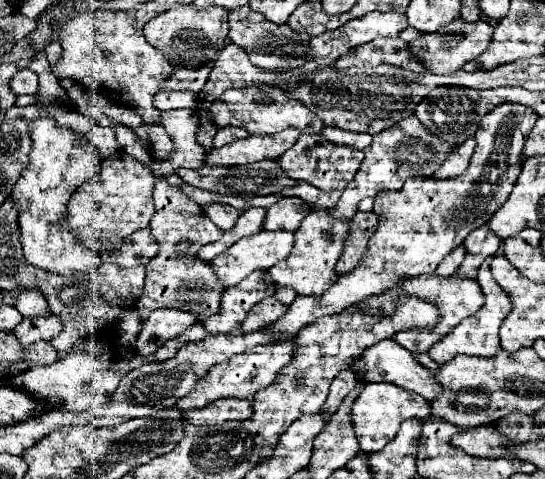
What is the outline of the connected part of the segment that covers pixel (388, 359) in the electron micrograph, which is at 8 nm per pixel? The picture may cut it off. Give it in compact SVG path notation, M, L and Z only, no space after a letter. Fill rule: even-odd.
M380 340L378 344L366 348L362 352L362 356L358 360L354 360L352 368L350 368L358 378L366 378L368 382L390 382L390 384L398 384L406 390L412 390L420 396L424 396L426 400L434 400L440 394L440 384L436 384L436 380L432 378L432 374L420 366L412 354L406 348L400 348L400 344L396 344L394 340Z

